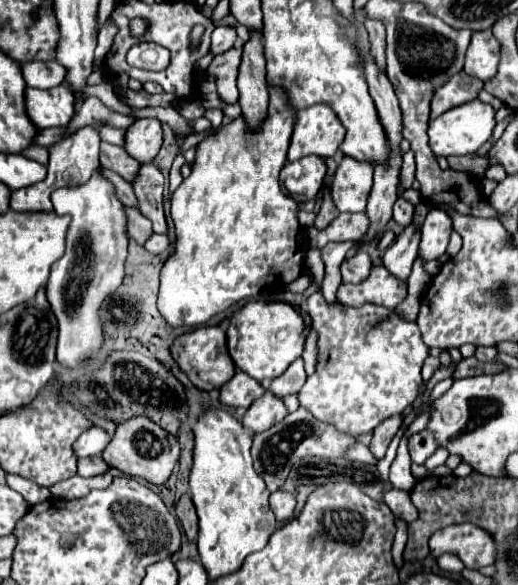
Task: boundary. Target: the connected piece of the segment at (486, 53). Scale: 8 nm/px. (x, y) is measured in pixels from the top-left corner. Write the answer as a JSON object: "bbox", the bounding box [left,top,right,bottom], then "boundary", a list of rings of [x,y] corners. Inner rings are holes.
{"bbox":[463,30,499,82],"boundary":[[[491,30],[475,32],[471,38],[471,44],[467,48],[467,58],[465,58],[463,70],[485,82],[491,76],[495,76],[497,64],[499,64],[499,42],[491,34]]]}

